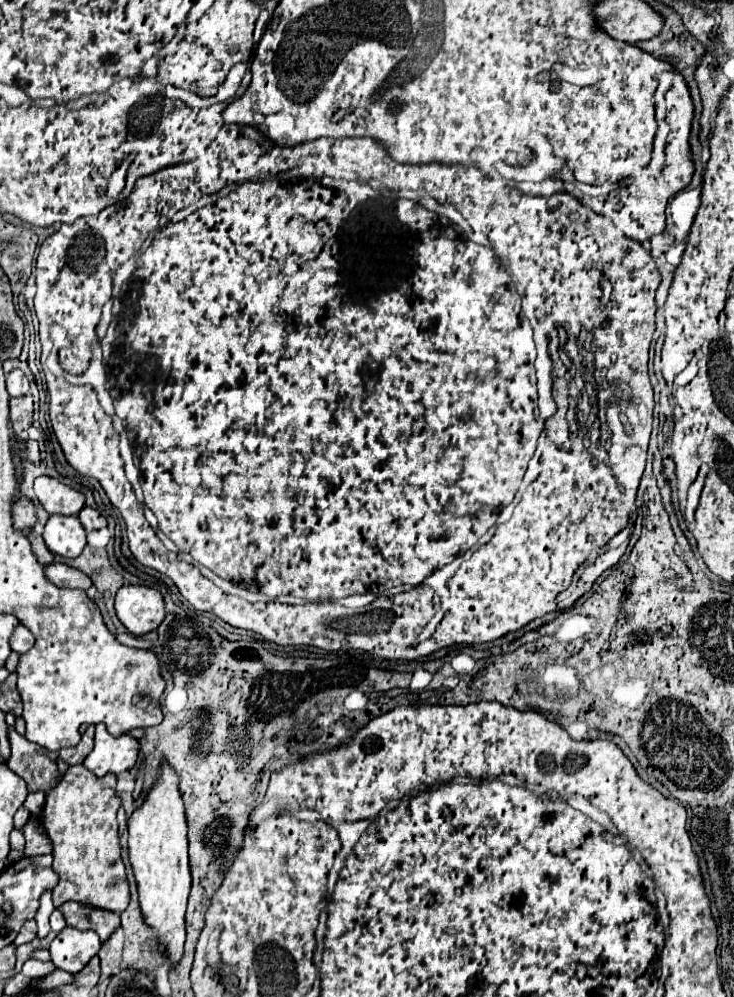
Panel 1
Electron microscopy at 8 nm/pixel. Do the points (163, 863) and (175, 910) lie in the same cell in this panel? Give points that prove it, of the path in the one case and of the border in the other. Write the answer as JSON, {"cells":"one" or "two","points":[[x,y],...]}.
{"cells":"one","points":[[168,887]]}

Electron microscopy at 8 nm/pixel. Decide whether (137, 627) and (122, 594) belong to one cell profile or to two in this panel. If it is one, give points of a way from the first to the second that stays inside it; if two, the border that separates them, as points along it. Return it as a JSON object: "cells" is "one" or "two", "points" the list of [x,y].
{"cells":"one","points":[[127,610]]}

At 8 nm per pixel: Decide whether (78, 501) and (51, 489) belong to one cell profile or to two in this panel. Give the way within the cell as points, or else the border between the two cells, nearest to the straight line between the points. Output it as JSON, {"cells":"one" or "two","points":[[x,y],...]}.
{"cells":"one","points":[[65,493]]}

